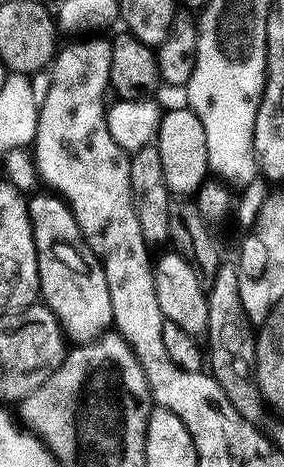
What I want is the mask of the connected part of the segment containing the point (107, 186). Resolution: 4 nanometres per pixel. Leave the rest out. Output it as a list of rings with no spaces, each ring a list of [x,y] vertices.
[[[99,35],[92,36],[90,39],[75,39],[72,45],[67,45],[56,52],[50,66],[51,82],[47,85],[47,94],[42,94],[41,104],[39,106],[39,122],[35,131],[35,139],[33,142],[33,160],[35,162],[35,171],[40,182],[43,181],[48,190],[54,191],[59,197],[66,202],[71,214],[77,219],[77,227],[81,231],[81,235],[87,240],[87,246],[95,252],[95,258],[103,265],[105,271],[105,279],[109,283],[109,303],[113,307],[114,332],[120,333],[125,339],[125,343],[129,343],[129,347],[133,351],[133,355],[137,359],[137,363],[141,365],[141,371],[146,369],[175,369],[177,363],[173,363],[173,359],[169,359],[169,354],[165,352],[165,343],[161,340],[161,327],[163,326],[163,312],[161,307],[157,307],[157,291],[155,290],[155,270],[153,268],[153,257],[149,252],[147,241],[141,235],[141,223],[137,219],[137,211],[133,207],[133,199],[131,198],[131,188],[129,187],[129,163],[130,156],[126,149],[120,147],[117,139],[113,139],[113,135],[109,135],[109,127],[107,126],[107,111],[105,108],[105,100],[103,96],[109,93],[111,84],[111,41]]]

